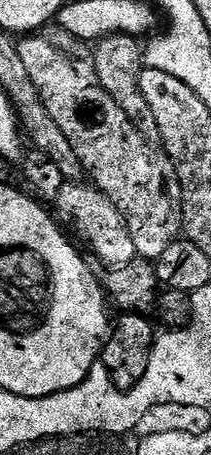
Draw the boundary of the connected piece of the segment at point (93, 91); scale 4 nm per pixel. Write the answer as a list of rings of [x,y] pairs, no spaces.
[[[42,34],[24,35],[17,43],[17,54],[21,58],[21,63],[25,65],[29,78],[33,78],[33,86],[37,86],[39,99],[49,110],[58,129],[68,138],[69,144],[73,146],[74,152],[78,154],[79,160],[83,164],[84,171],[92,176],[90,179],[96,188],[114,202],[127,221],[136,257],[157,262],[161,258],[161,254],[165,254],[167,247],[183,234],[181,198],[177,194],[173,194],[173,197],[166,196],[167,170],[163,166],[162,155],[160,153],[157,155],[151,150],[153,148],[150,143],[133,125],[123,108],[115,102],[109,92],[100,87],[98,72],[91,60],[74,60],[61,54],[61,50],[56,50],[50,42],[45,42]]]

